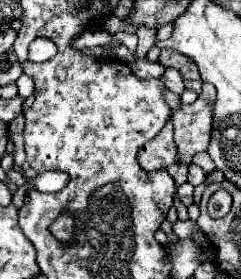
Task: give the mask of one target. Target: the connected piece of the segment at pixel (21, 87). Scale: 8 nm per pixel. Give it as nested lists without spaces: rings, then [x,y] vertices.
[[[20,75],[20,79],[16,81],[16,87],[18,87],[18,95],[22,99],[26,99],[26,97],[30,97],[34,93],[34,83],[32,83],[32,79],[28,75]]]

